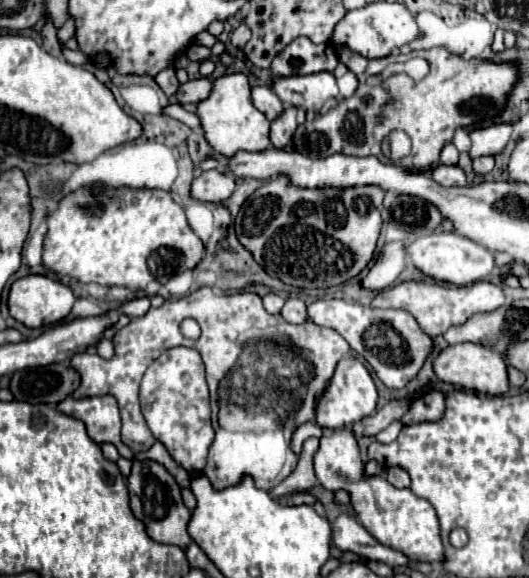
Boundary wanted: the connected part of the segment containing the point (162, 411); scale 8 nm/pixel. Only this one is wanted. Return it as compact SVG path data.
M179 346L163 352L147 368L141 380L139 398L142 414L153 436L167 448L171 458L191 476L203 472L209 446L213 444L213 426L209 386L205 380L203 360L197 350Z

